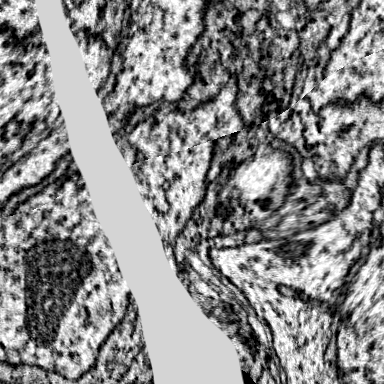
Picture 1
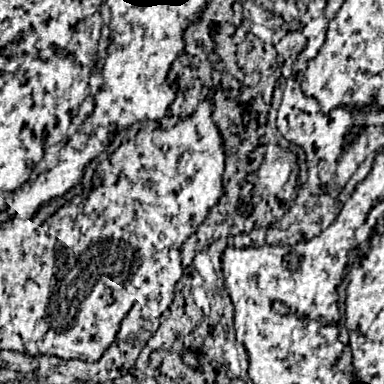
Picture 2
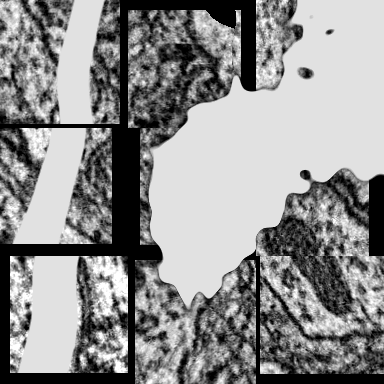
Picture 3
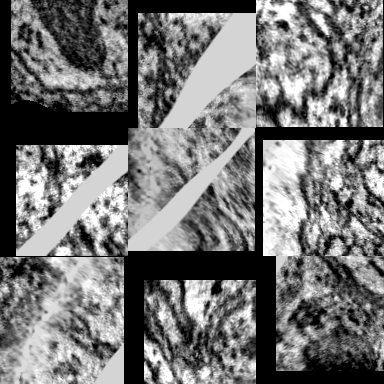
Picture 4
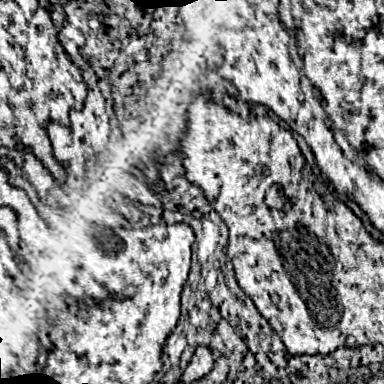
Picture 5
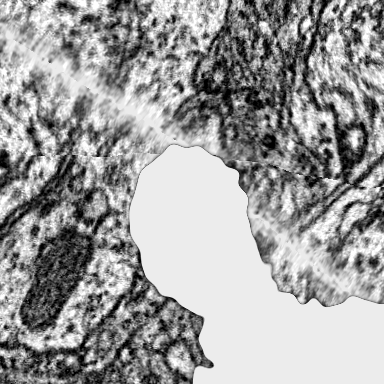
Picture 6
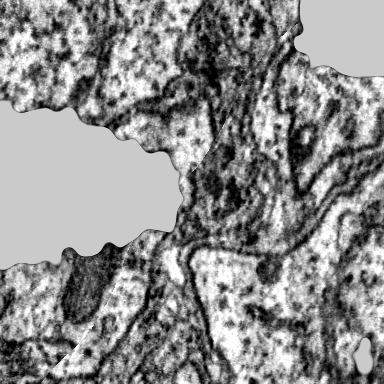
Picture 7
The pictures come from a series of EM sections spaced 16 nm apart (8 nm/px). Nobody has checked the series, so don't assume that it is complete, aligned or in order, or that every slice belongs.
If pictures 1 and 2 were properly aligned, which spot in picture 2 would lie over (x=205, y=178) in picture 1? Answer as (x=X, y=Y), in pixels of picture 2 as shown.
(x=222, y=176)

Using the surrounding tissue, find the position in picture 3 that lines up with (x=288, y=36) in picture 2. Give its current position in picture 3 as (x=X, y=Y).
(x=111, y=44)

